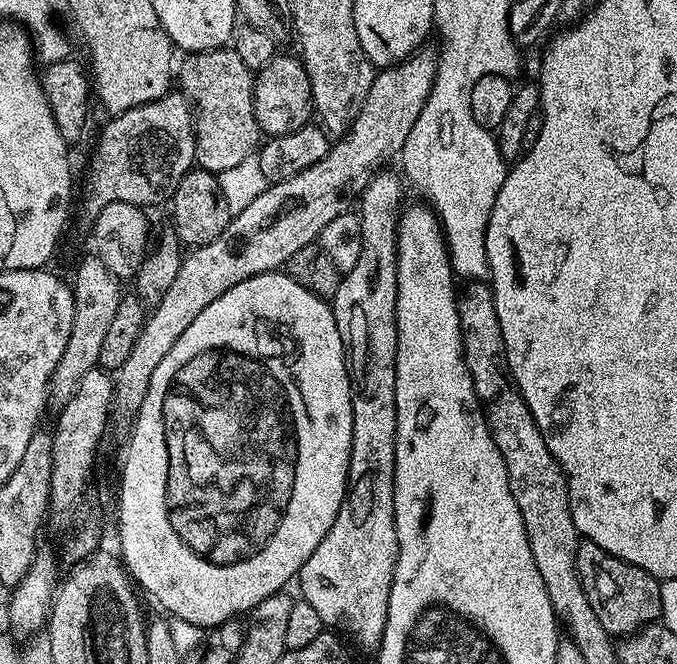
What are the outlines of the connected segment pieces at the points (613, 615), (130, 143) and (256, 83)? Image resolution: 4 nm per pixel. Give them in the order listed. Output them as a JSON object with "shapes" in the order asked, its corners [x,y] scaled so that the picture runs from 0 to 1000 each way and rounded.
{"shapes":[[[[858,812],[851,830],[851,857],[866,901],[871,901],[871,913],[877,913],[877,925],[883,925],[883,937],[889,937],[900,958],[931,958],[956,940],[968,940],[975,934],[976,875],[954,858],[889,828],[889,822],[866,812]]],[[[250,136],[244,145],[216,160],[198,160],[177,175],[165,175],[161,187],[148,199],[136,242],[130,247],[130,291],[124,295],[124,313],[131,327],[142,327],[162,304],[186,304],[205,313],[219,307],[253,303],[263,274],[290,247],[290,190],[287,164],[264,136]]],[[[409,81],[377,110],[372,122],[375,178],[386,200],[396,208],[428,202],[456,187],[464,175],[458,117],[449,104],[448,90],[431,84]]]]}

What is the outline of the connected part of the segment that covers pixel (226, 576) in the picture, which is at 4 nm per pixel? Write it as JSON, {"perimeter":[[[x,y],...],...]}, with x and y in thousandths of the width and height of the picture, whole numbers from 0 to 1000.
{"perimeter":[[[409,407],[381,413],[375,419],[363,419],[363,425],[352,425],[328,449],[316,449],[281,491],[275,491],[275,503],[251,521],[251,533],[233,545],[233,557],[222,569],[222,587],[216,587],[216,599],[210,605],[207,619],[198,628],[201,640],[195,645],[195,664],[189,669],[189,682],[183,687],[183,706],[177,711],[177,831],[180,848],[194,872],[199,875],[208,887],[214,886],[245,920],[250,929],[261,928],[266,934],[273,934],[278,940],[291,940],[295,949],[318,946],[321,940],[332,940],[335,934],[346,934],[359,929],[372,920],[372,916],[393,901],[399,901],[408,892],[418,892],[427,883],[425,878],[436,875],[442,869],[446,852],[464,828],[470,828],[470,816],[487,804],[487,792],[493,792],[493,780],[499,780],[499,768],[508,755],[508,745],[514,741],[514,697],[517,696],[517,678],[520,676],[520,583],[514,568],[514,547],[508,544],[508,523],[505,509],[499,503],[496,480],[490,471],[486,453],[474,452],[473,447],[458,443],[452,431],[440,431],[434,419],[428,419],[424,408]]]}

